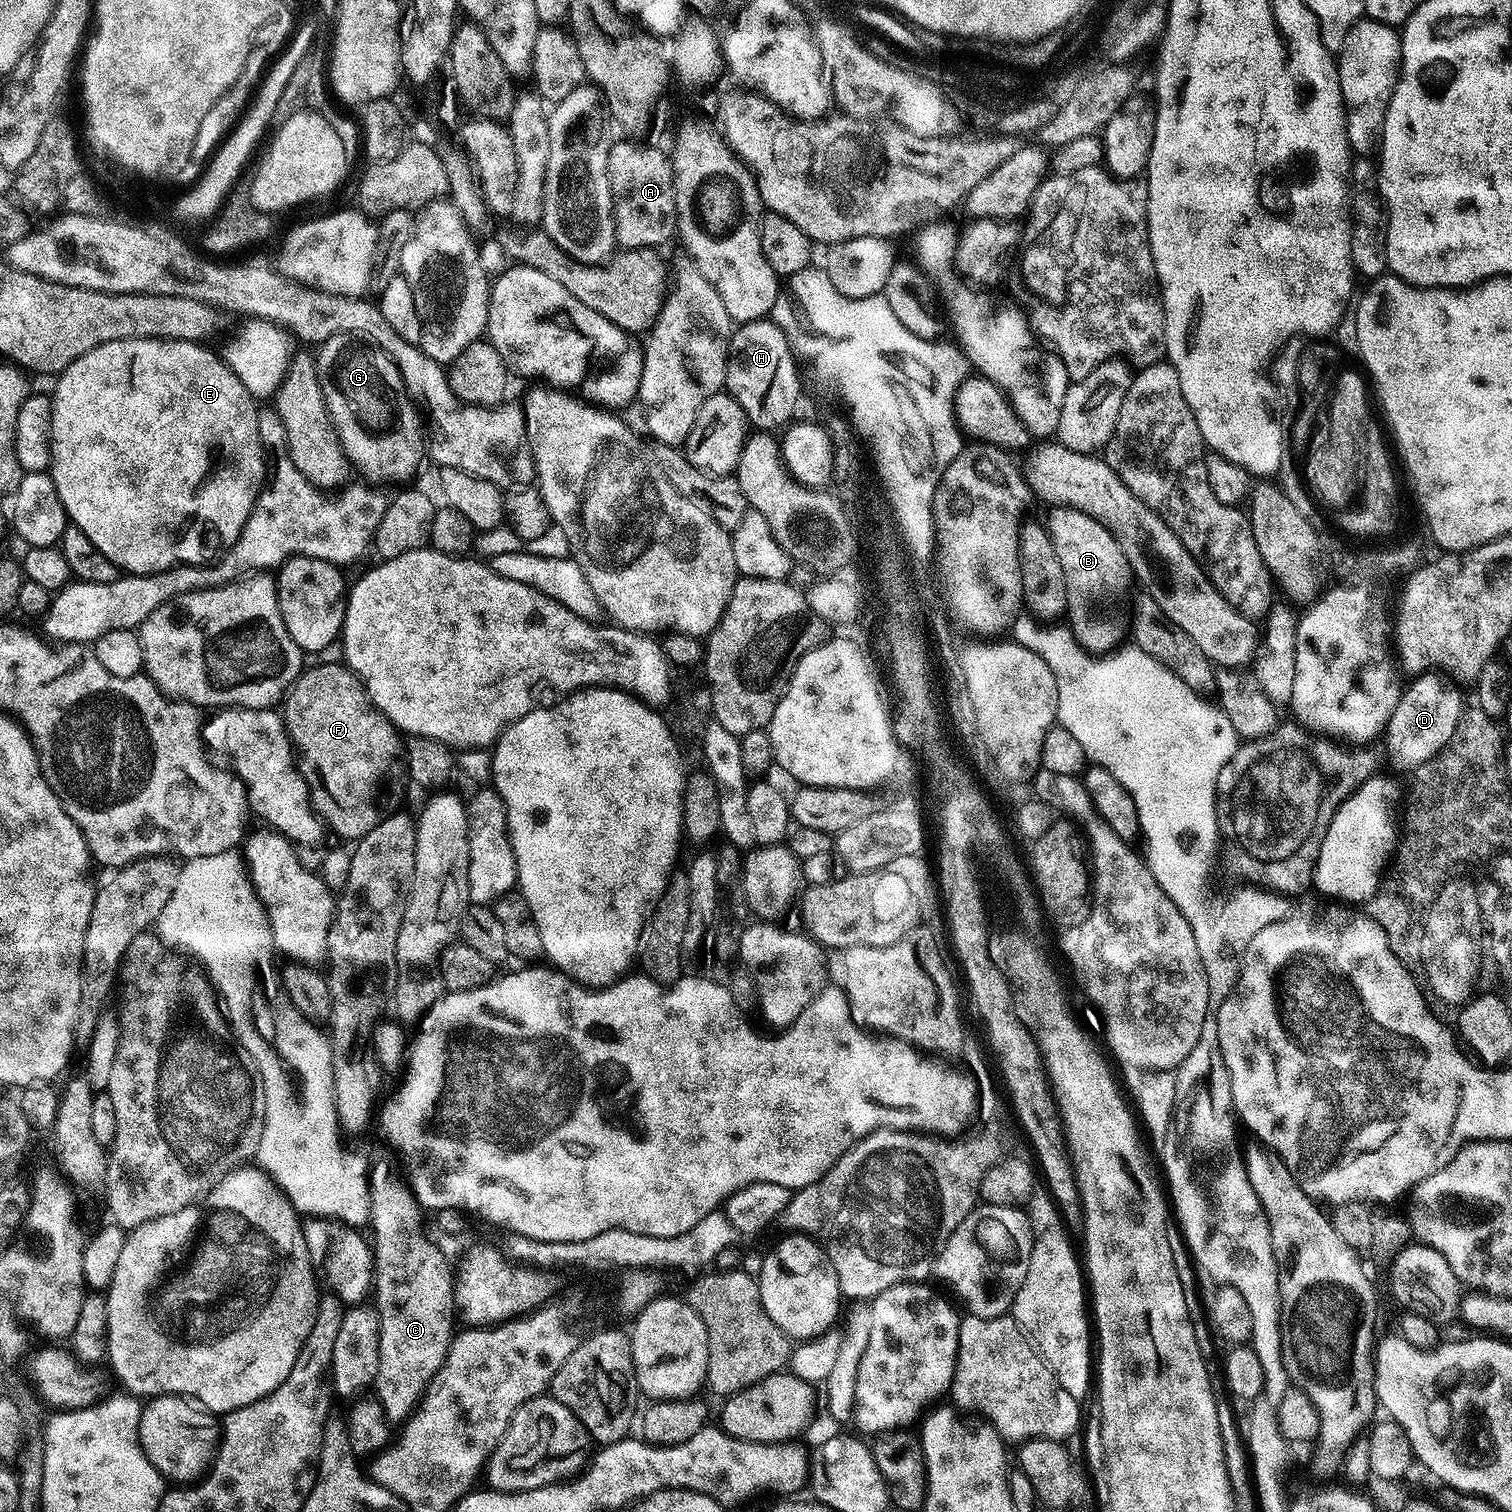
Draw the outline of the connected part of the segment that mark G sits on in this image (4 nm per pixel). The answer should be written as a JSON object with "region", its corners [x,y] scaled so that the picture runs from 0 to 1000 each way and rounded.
{"region":[[[224,220],[218,223],[211,228],[210,235],[209,235],[209,244],[210,245],[210,250],[213,255],[213,261],[216,263],[216,269],[217,273],[220,277],[220,281],[222,282],[222,286],[225,288],[225,294],[228,296],[228,300],[230,301],[231,305],[233,308],[235,307],[241,312],[243,317],[246,319],[254,319],[251,317],[270,317],[275,312],[275,309],[280,305],[282,302],[282,291],[278,289],[278,283],[279,286],[279,275],[276,272],[276,268],[273,267],[270,263],[269,259],[267,259],[267,254],[265,251],[263,245],[261,242],[261,239],[258,239],[258,237],[255,237],[255,234],[253,234],[253,231],[250,231],[247,228],[244,228],[238,224],[237,222],[232,222],[228,220]]]}

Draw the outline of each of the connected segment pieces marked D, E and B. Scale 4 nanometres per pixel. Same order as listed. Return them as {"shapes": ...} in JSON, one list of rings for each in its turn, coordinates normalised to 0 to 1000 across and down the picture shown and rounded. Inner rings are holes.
{"shapes":[[[[942,443],[936,448],[934,453],[929,454],[926,459],[926,464],[922,470],[922,472],[917,479],[917,487],[919,492],[918,496],[921,499],[921,503],[926,508],[936,509],[939,505],[942,505],[946,501],[948,501],[955,494],[956,491],[962,485],[964,478],[968,474],[970,466],[968,460],[960,452],[957,446],[953,446],[950,443]]],[[[79,225],[78,226],[70,226],[46,239],[46,242],[36,249],[36,254],[37,257],[33,259],[34,263],[34,281],[33,282],[33,292],[34,293],[34,306],[33,308],[33,314],[38,323],[38,329],[40,330],[44,343],[48,347],[51,347],[75,372],[80,379],[87,380],[88,381],[98,381],[101,378],[109,378],[111,376],[115,376],[118,373],[118,369],[122,369],[122,354],[123,352],[116,352],[116,348],[119,345],[119,341],[124,339],[124,331],[131,336],[132,331],[128,331],[130,327],[130,320],[134,316],[136,308],[139,307],[140,299],[146,299],[148,296],[149,300],[156,302],[157,298],[160,296],[169,296],[171,292],[171,269],[170,263],[160,255],[160,253],[153,247],[153,243],[148,241],[138,231],[134,227],[129,225]]],[[[696,335],[694,339],[696,339],[692,343],[692,349],[694,358],[697,358],[697,366],[700,366],[700,372],[702,372],[706,394],[705,408],[708,410],[710,420],[721,431],[731,433],[737,429],[741,423],[740,411],[730,405],[730,394],[735,394],[746,386],[749,386],[749,376],[742,366],[742,361],[739,361],[729,345],[710,336]]]]}

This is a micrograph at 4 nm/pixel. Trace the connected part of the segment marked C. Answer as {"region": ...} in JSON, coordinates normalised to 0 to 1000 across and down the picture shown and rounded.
{"region":[[[251,770],[249,772],[248,771],[245,773],[245,813],[249,816],[247,864],[251,869],[247,923],[259,943],[267,942],[277,932],[281,921],[296,899],[300,883],[299,872],[303,870],[300,841],[299,844],[296,832],[280,818],[278,813],[279,800],[271,786],[265,781],[265,783],[255,771]]]}

